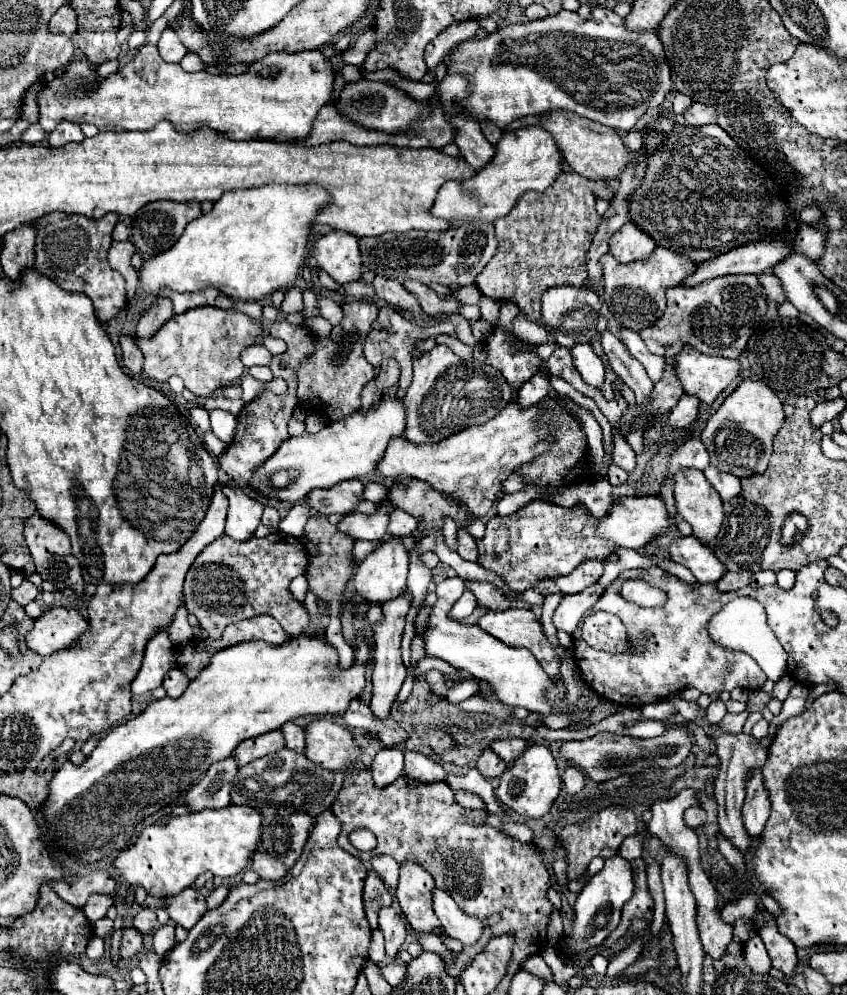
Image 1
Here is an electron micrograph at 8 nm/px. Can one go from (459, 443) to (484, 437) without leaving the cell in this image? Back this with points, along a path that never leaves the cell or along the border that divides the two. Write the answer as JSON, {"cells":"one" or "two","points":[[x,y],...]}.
{"cells":"one","points":[[471,442]]}

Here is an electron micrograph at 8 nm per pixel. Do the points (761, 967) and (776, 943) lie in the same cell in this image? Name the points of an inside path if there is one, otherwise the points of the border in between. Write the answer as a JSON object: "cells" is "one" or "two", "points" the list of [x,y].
{"cells":"two","points":[[757,934],[765,943],[769,958],[772,962],[772,968]]}

